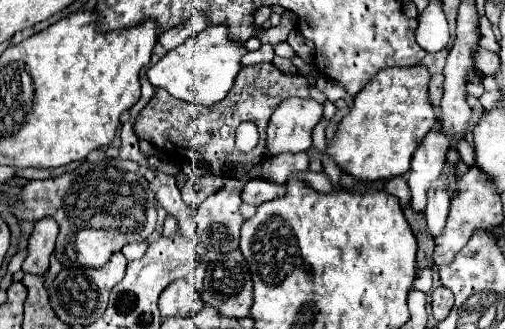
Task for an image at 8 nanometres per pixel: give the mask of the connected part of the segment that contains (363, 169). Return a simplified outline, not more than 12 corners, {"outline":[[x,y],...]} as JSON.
{"outline":[[426,66],[380,70],[328,154],[360,180],[406,174],[436,124]]}

